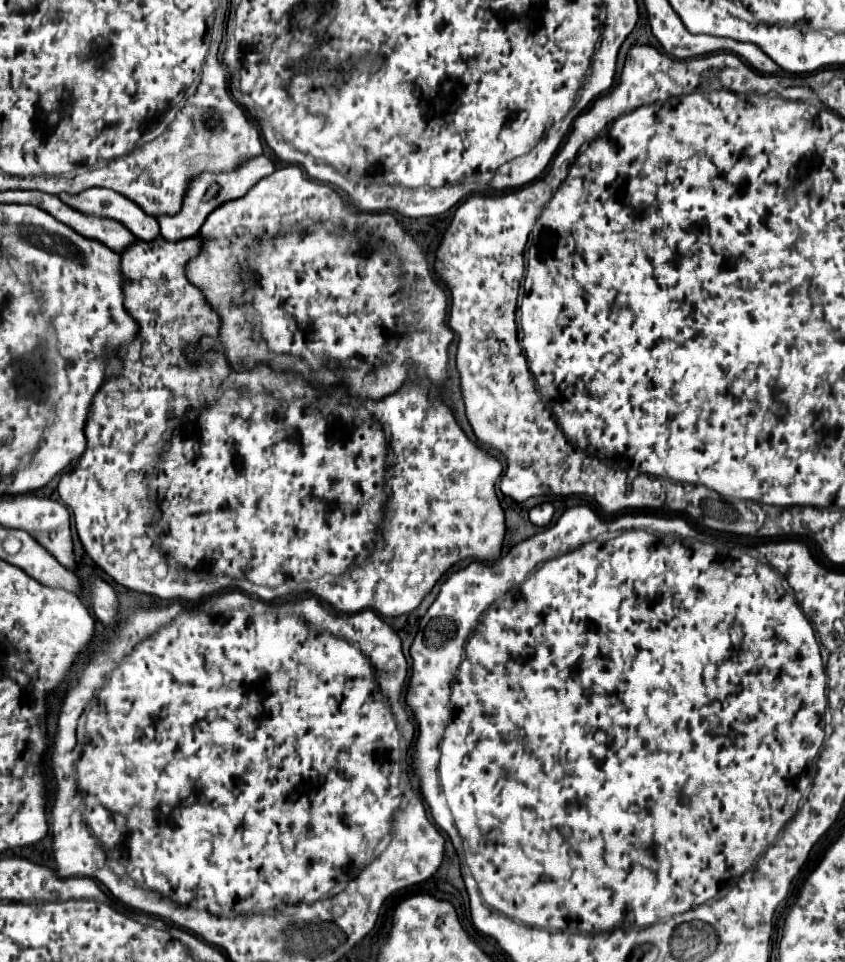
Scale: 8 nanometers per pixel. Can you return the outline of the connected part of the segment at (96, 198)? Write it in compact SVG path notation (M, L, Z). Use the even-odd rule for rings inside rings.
M94 187L78 195L58 195L58 197L76 211L110 217L124 223L140 241L150 241L160 235L156 217L146 215L140 207L136 207L136 203L132 203L124 195L118 195L116 191Z

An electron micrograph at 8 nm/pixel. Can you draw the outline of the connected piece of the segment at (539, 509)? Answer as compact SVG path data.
M542 503L530 511L530 521L538 527L546 527L551 523L553 515L554 507L550 503Z

